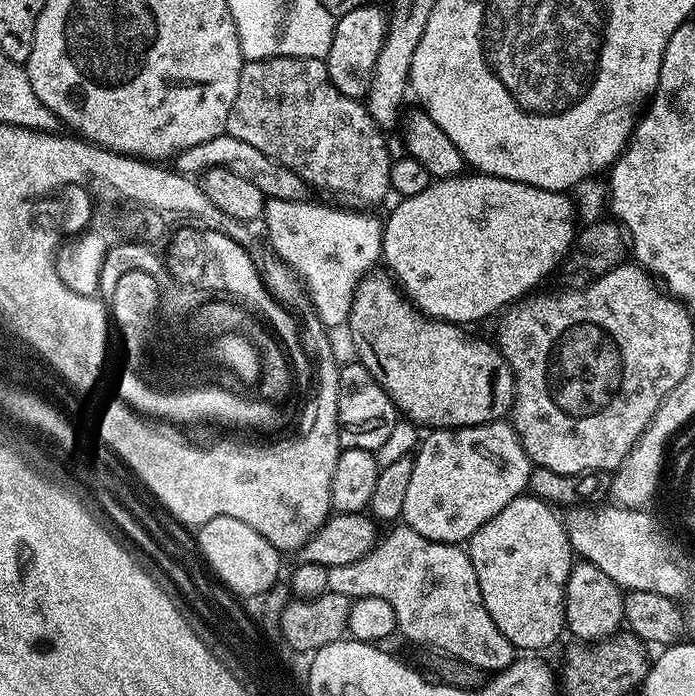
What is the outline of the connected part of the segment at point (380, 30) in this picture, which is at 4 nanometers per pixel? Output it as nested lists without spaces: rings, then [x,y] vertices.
[[[376,2],[358,6],[337,19],[326,63],[330,82],[334,82],[338,91],[359,101],[363,101],[367,97],[378,62],[378,52],[382,50],[382,42],[387,33],[388,12],[380,9]]]

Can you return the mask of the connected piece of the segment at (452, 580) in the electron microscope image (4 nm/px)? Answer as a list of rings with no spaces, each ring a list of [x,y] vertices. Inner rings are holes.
[[[405,524],[395,525],[385,537],[377,541],[374,548],[360,559],[345,566],[328,569],[328,591],[344,594],[346,597],[378,597],[393,607],[397,618],[397,629],[408,639],[432,646],[437,651],[459,658],[460,661],[478,666],[489,673],[508,668],[516,658],[516,649],[498,630],[489,616],[480,592],[476,570],[467,551],[459,545],[440,543],[424,538],[422,534]]]

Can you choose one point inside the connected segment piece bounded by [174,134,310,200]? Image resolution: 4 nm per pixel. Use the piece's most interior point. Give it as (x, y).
(276, 181)

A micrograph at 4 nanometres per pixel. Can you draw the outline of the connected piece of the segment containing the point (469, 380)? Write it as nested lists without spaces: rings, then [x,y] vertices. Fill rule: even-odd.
[[[373,270],[360,280],[360,284],[356,287],[354,294],[354,302],[352,309],[348,315],[346,325],[347,331],[352,331],[352,340],[356,343],[356,352],[359,363],[366,366],[366,370],[370,370],[370,374],[379,382],[386,390],[386,394],[396,404],[397,409],[409,421],[416,426],[423,426],[425,429],[435,430],[438,428],[469,428],[478,424],[492,424],[496,420],[504,420],[512,411],[512,403],[516,400],[516,375],[512,372],[512,367],[506,362],[506,358],[500,353],[499,347],[495,343],[487,344],[484,340],[479,340],[476,336],[471,336],[471,331],[465,330],[461,325],[451,324],[448,320],[436,320],[432,316],[425,316],[423,312],[419,312],[412,303],[406,299],[403,291],[398,287],[397,281],[393,279],[387,271]]]

